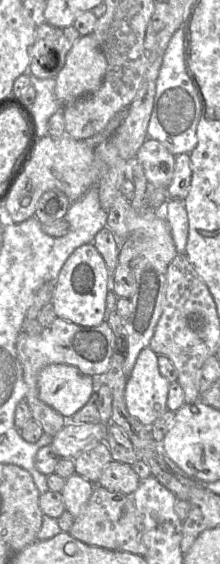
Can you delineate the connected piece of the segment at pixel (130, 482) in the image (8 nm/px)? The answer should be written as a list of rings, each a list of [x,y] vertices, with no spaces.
[[[111,460],[103,469],[97,485],[111,492],[133,495],[140,482],[131,465]]]

